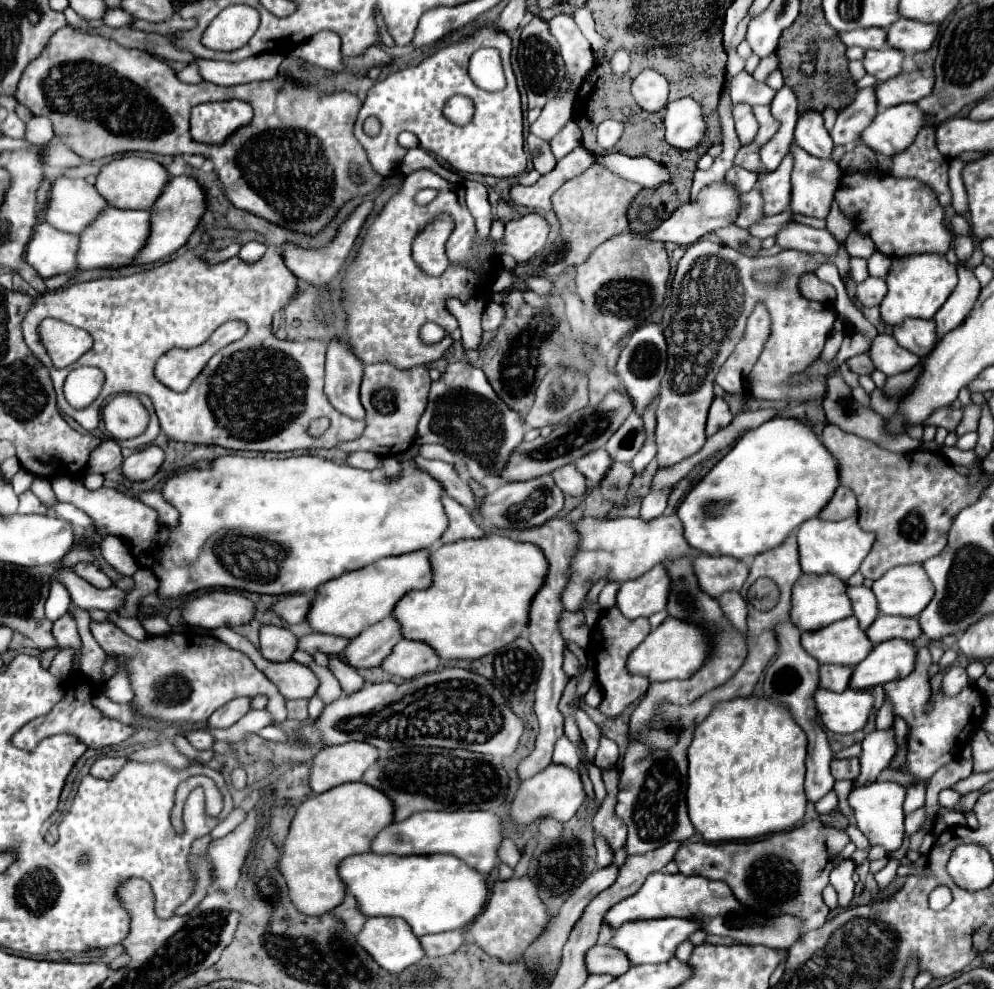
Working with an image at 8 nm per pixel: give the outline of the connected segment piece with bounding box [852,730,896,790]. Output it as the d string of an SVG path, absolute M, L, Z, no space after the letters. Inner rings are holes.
M870 732L862 740L862 756L860 756L860 774L852 780L852 790L860 786L868 786L876 782L878 774L890 766L890 760L896 752L894 732Z

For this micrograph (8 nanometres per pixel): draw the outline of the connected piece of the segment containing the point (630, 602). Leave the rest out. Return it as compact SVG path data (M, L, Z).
M656 564L640 578L620 586L616 594L616 606L630 620L640 616L648 618L666 608L666 590L670 590L670 578L666 578L666 568Z

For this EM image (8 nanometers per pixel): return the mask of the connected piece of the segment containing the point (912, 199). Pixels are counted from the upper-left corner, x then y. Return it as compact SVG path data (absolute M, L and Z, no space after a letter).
M844 174L836 192L842 210L850 210L858 222L858 230L868 234L876 250L894 258L914 254L940 254L944 256L952 242L952 232L944 222L944 208L938 204L936 194L926 190L920 182L910 178L890 178L888 174Z

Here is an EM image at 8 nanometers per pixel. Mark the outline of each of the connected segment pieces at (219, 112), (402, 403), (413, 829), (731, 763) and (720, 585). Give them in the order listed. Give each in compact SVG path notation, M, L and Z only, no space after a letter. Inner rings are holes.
M232 99L226 102L206 102L192 108L190 134L202 144L224 144L236 130L252 120L250 104Z
M370 364L364 366L364 378L360 388L360 400L366 410L366 428L358 440L340 442L338 448L342 452L356 452L368 450L376 456L398 456L406 452L414 438L416 426L420 416L426 410L430 392L430 376L428 368L414 368L414 370L398 370L388 364Z
M486 810L476 812L418 812L408 816L402 822L392 822L382 828L370 844L370 852L374 854L426 854L426 852L446 852L464 860L470 868L480 874L490 874L490 870L498 864L496 848L502 840L502 828L496 814Z
M736 698L718 704L712 714L698 724L694 740L688 748L688 814L706 842L752 840L774 832L792 830L806 814L804 792L804 760L806 760L806 734L794 722L792 714L772 702L760 698Z
M700 554L694 558L694 570L702 590L710 592L712 598L718 598L728 590L740 590L748 578L750 566L736 558Z

